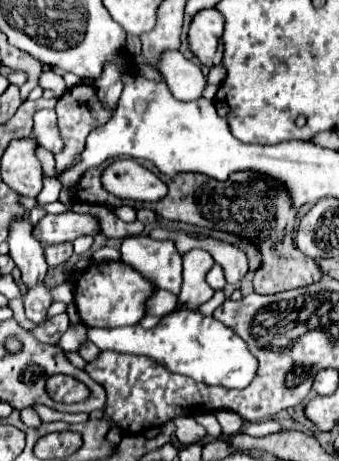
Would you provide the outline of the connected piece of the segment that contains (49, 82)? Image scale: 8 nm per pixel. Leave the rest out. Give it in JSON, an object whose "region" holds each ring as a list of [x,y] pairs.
{"region":[[[48,69],[48,71],[44,71],[44,73],[40,75],[38,85],[40,85],[42,89],[52,89],[52,91],[56,93],[56,97],[62,97],[62,95],[66,93],[66,85],[64,85],[62,77],[60,77],[58,73],[50,71],[50,69]]]}

